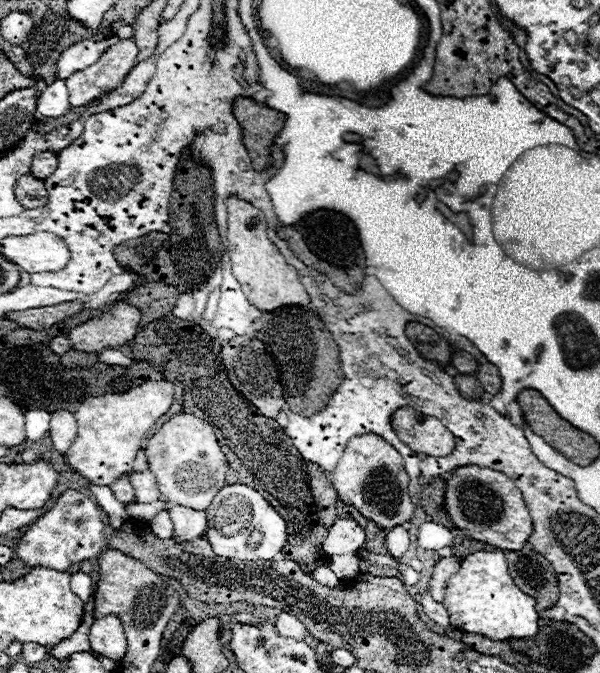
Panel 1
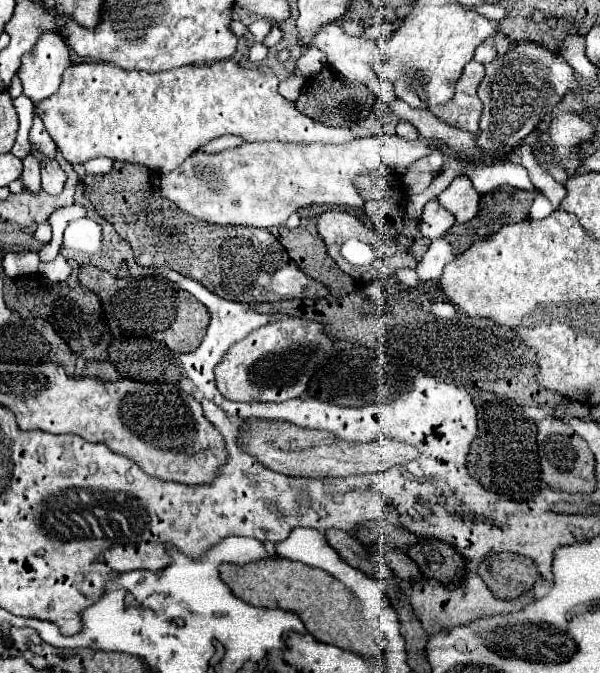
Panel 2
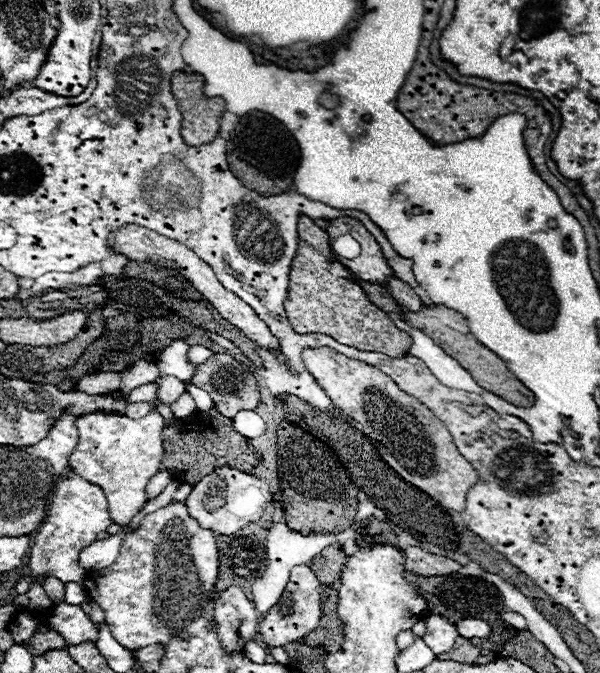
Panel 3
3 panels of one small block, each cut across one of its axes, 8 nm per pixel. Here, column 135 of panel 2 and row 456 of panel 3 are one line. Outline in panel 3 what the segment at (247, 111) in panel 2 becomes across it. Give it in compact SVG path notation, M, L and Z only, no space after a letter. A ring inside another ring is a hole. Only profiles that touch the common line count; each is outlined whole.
M156 410L140 420L116 414L86 414L76 418L76 426L80 440L76 452L70 456L70 468L104 490L112 522L126 526L146 502L148 480L160 470L164 456L162 416Z

